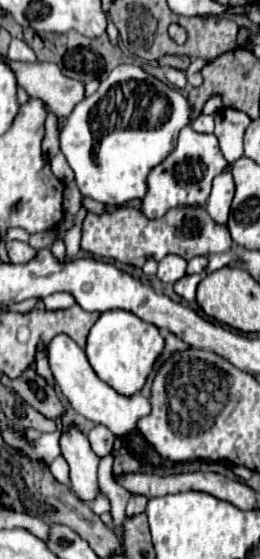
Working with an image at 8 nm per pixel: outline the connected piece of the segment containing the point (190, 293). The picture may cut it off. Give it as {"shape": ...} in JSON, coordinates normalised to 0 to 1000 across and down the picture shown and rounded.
{"shape":[[[715,490],[715,494],[700,494],[692,501],[669,504],[669,522],[685,530],[700,530],[708,537],[746,540],[754,537],[754,512],[762,512],[769,497],[777,497],[769,490]]]}

